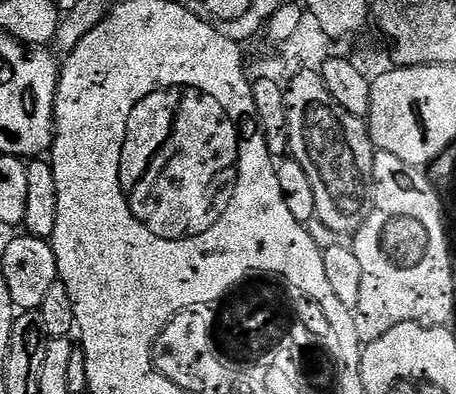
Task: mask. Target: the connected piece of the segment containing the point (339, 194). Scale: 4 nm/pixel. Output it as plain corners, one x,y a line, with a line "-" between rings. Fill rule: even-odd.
306,70
288,83
286,117
290,121
288,150
291,158
306,169
314,185
316,218
332,230
351,236
364,223
372,198
372,166
376,151
368,135
367,122
354,113
346,113
322,81
319,70

